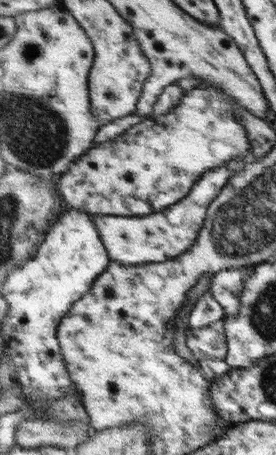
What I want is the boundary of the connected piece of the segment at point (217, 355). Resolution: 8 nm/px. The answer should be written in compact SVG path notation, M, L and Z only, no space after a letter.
M224 319L209 327L189 329L188 343L197 360L226 360L230 348L225 325L227 322Z

